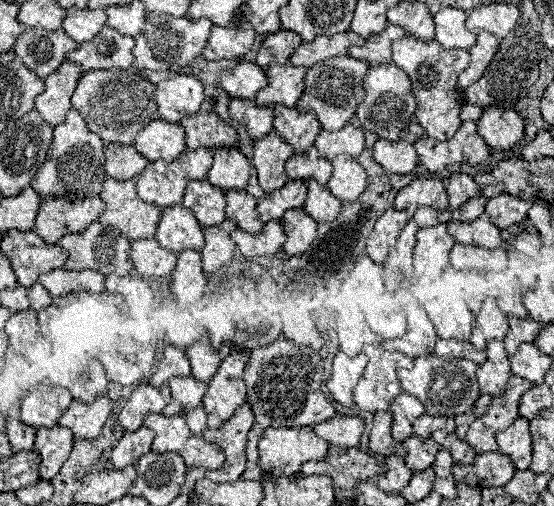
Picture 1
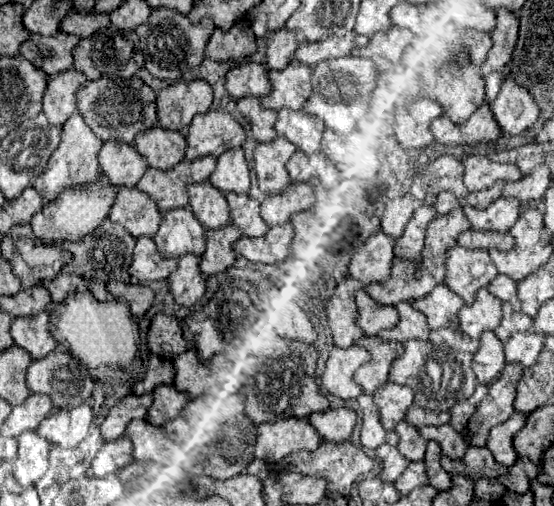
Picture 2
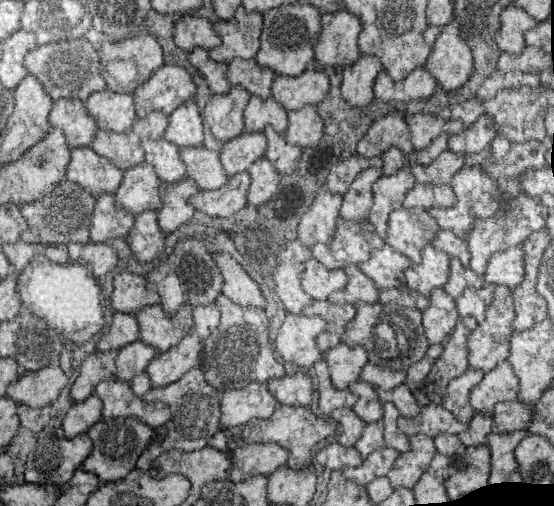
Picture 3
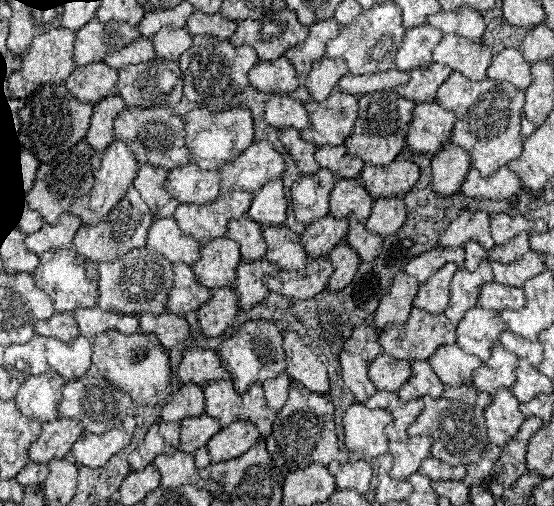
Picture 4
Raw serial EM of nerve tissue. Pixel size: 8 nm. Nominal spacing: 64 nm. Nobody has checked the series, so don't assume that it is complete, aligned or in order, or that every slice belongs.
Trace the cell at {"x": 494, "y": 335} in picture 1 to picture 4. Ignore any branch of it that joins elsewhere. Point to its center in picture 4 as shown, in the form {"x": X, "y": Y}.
{"x": 500, "y": 372}

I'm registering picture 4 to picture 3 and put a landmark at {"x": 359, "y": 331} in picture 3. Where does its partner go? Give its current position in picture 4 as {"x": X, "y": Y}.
{"x": 424, "y": 426}

